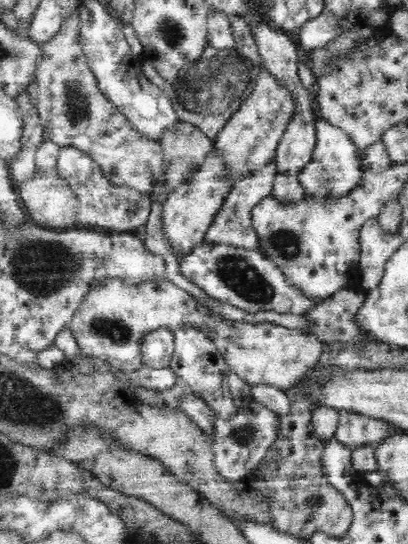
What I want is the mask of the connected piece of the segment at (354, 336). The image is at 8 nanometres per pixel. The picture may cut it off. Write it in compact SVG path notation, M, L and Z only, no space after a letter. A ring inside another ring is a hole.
M341 289L303 314L313 327L302 329L301 332L315 334L324 345L334 342L346 345L362 342L370 334L356 323L356 314L366 296L364 289Z

